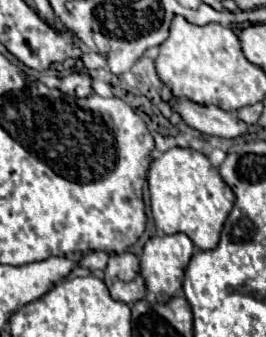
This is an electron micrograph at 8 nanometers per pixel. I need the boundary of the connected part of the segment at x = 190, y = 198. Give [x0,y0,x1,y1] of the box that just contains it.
[148,147,236,251]

